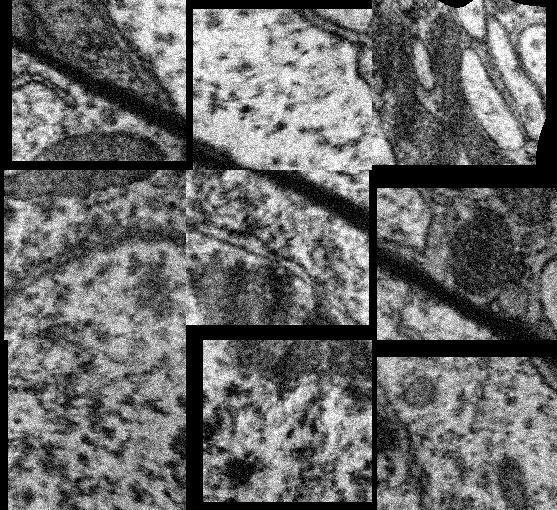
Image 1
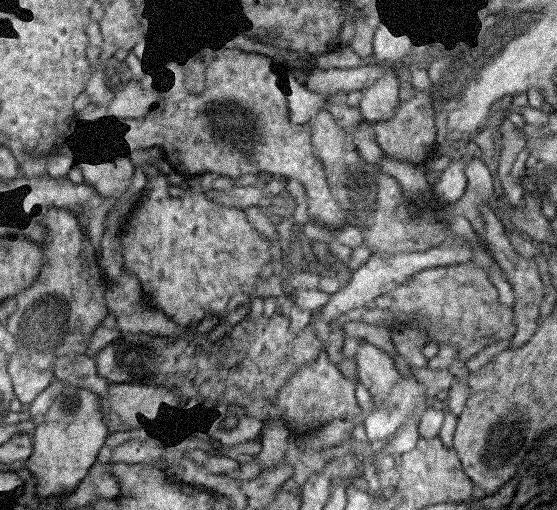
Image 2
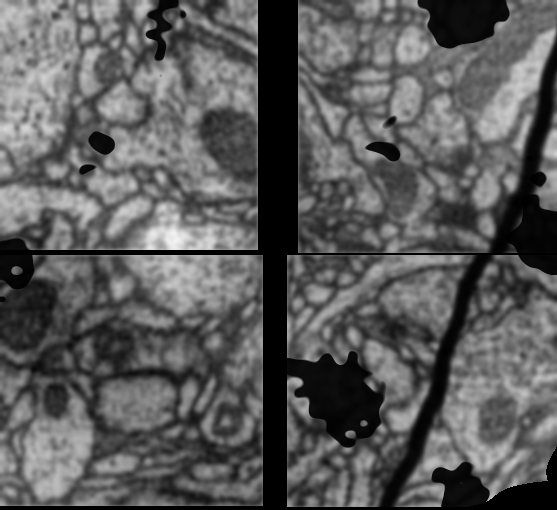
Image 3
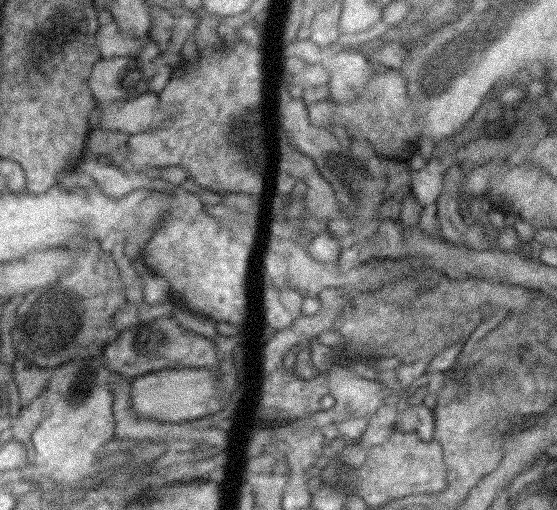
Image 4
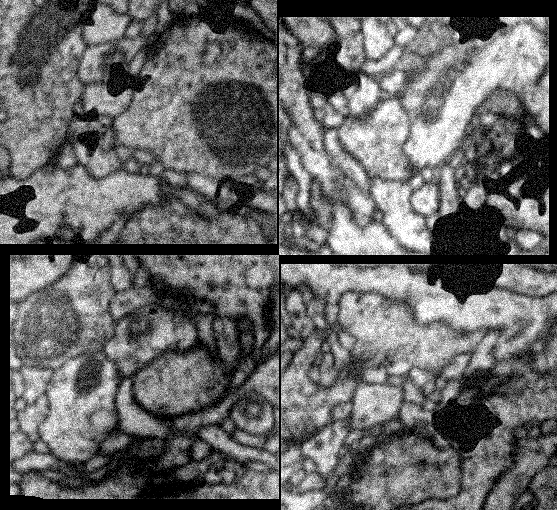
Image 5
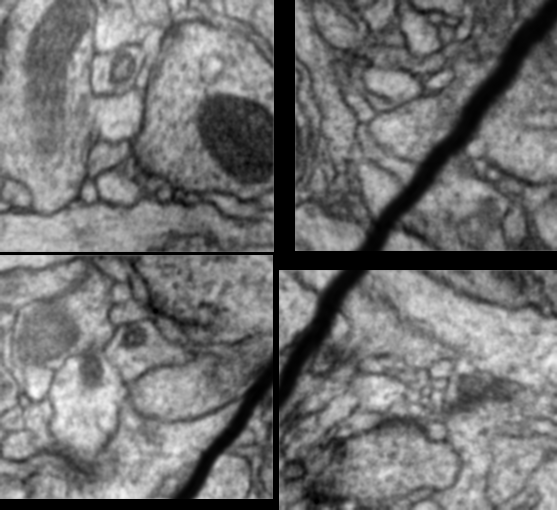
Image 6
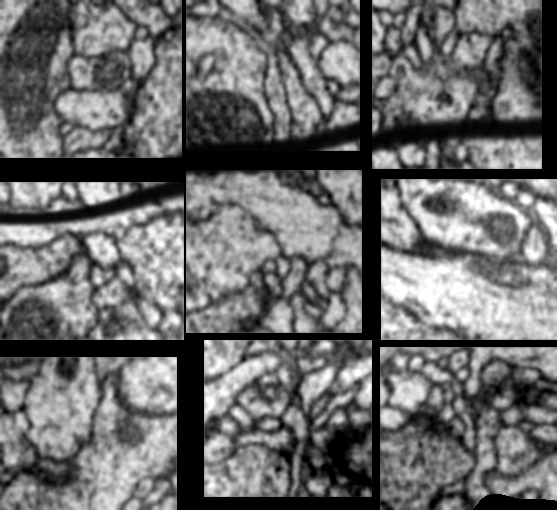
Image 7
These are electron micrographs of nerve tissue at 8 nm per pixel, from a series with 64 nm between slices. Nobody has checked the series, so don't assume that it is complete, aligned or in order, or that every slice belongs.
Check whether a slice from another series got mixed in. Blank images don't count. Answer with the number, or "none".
1

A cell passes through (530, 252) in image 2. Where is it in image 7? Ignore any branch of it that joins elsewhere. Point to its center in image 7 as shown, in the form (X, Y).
(464, 216)

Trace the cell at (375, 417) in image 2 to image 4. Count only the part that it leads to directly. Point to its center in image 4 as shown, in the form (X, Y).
(352, 428)

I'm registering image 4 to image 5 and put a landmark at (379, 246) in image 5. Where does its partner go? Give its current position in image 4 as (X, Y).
(379, 229)

